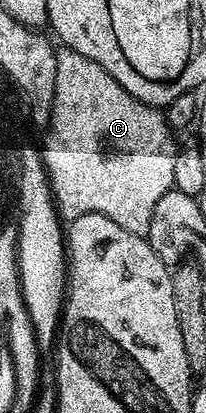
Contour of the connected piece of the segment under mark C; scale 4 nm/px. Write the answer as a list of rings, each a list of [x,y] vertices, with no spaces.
[[[65,46],[56,51],[54,85],[64,85],[64,89],[52,90],[64,99],[64,103],[70,103],[70,89],[76,89],[76,219],[87,211],[98,213],[110,217],[110,221],[122,225],[122,229],[130,233],[147,236],[150,217],[154,217],[154,205],[162,201],[167,191],[173,190],[175,181],[174,163],[178,147],[172,144],[173,132],[165,112],[138,101],[122,89],[106,68]]]

